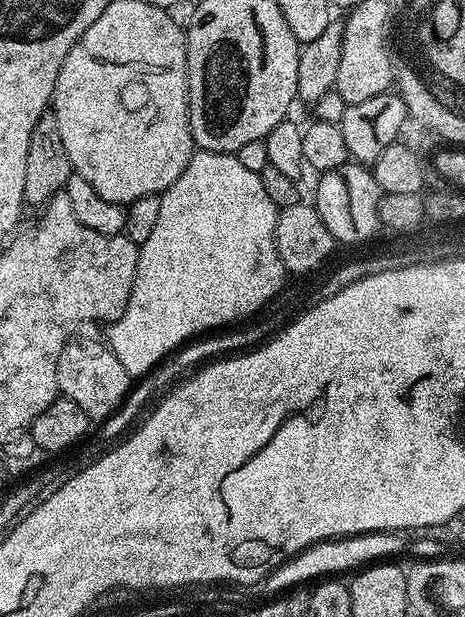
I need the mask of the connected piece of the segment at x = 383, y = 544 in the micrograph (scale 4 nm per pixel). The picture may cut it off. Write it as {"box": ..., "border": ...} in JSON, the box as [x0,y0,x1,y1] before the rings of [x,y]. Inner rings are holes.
{"box":[264,531,409,594],"border":[[[374,531],[370,534],[349,535],[345,538],[330,539],[324,542],[318,542],[316,545],[309,546],[292,558],[285,560],[280,566],[277,566],[267,575],[264,587],[275,594],[284,592],[286,588],[313,580],[334,576],[336,572],[346,570],[356,570],[369,562],[384,560],[386,556],[394,556],[402,553],[408,546],[409,535],[397,531]]]}

